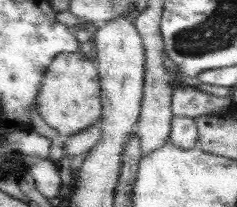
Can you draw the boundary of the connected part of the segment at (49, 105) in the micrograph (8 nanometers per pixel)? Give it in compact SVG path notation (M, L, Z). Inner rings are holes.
M79 51L55 55L46 70L35 95L35 109L41 120L53 128L61 139L71 136L100 118L100 89L95 63L91 56Z

